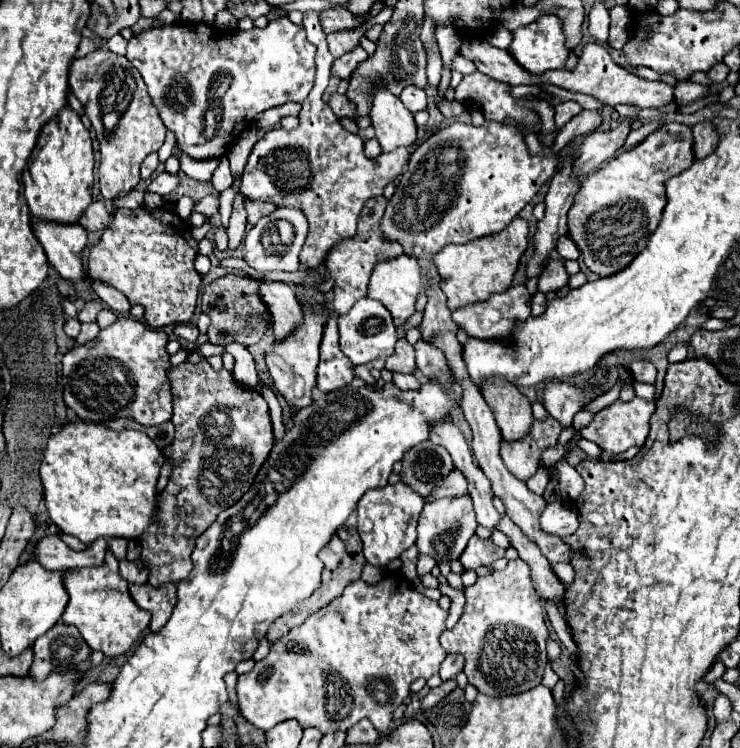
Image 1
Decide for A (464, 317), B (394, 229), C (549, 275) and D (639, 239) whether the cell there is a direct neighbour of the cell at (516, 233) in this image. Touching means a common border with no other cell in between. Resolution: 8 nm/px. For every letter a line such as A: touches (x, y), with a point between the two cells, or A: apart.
A: touches (483, 300)
B: touches (475, 239)
C: apart
D: apart

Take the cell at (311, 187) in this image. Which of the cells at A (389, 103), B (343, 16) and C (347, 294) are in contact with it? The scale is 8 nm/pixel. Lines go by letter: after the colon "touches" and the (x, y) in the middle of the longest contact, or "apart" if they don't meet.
A: touches (397, 148)
B: touches (321, 25)
C: touches (356, 227)

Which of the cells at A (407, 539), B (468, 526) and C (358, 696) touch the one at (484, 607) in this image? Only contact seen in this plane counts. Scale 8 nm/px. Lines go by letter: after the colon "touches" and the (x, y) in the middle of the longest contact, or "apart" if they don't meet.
A: apart
B: apart
C: touches (440, 643)

